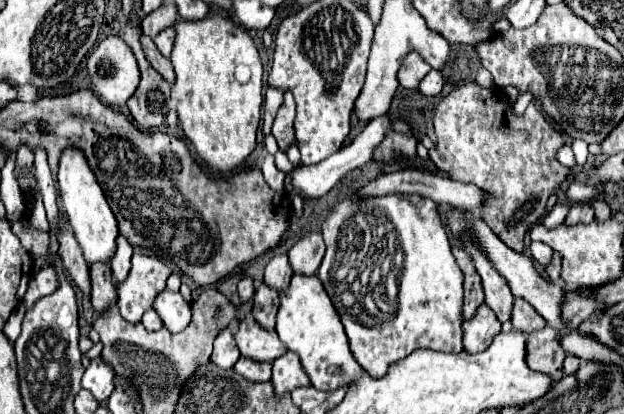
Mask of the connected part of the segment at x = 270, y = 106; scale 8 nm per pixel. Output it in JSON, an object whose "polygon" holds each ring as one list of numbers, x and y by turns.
{"polygon":[[266,90,266,98,264,98,264,114,262,114,262,132,264,136,270,134,274,116,278,112,278,108,282,106,284,94,280,90]]}

